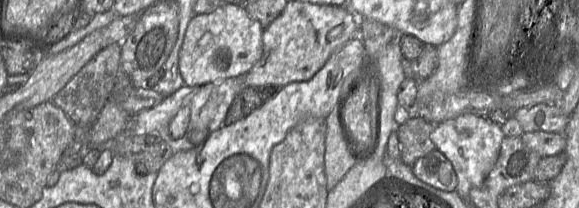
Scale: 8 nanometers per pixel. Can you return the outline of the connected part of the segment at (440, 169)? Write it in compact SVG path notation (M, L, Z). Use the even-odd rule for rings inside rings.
M437 148L417 159L411 169L422 182L439 190L456 190L457 176L451 162Z

